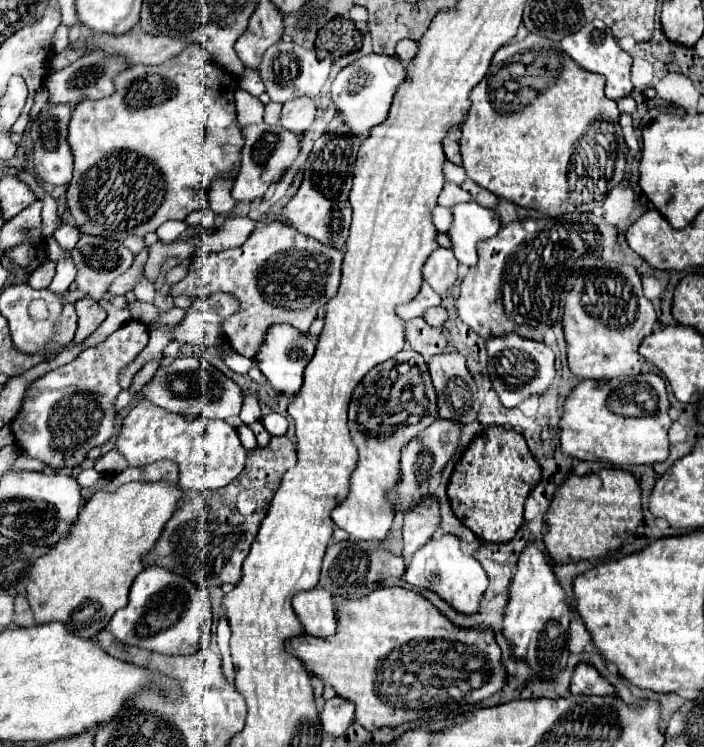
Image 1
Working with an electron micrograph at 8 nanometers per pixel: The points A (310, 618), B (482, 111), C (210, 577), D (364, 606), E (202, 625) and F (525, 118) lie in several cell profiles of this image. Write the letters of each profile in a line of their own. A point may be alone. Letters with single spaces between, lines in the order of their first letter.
A
B F
C
D
E

